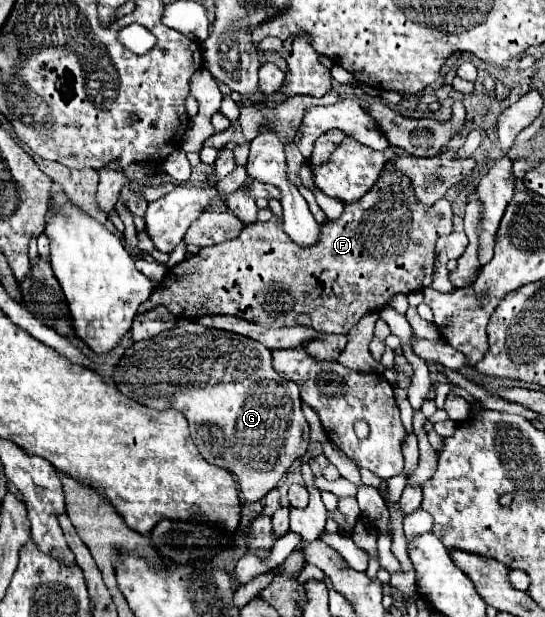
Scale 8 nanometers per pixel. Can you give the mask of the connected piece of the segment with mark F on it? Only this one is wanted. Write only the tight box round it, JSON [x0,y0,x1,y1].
[138,161,454,335]

